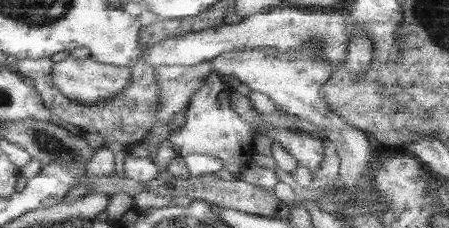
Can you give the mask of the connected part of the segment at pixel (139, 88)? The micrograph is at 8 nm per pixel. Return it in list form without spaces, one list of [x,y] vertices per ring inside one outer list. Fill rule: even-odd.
[[[22,58],[20,61],[20,74],[30,77],[28,79],[37,89],[48,109],[54,111],[61,124],[70,126],[75,131],[100,134],[106,145],[113,142],[124,145],[126,151],[132,150],[137,143],[144,143],[145,139],[152,132],[152,127],[156,125],[160,117],[160,81],[155,65],[152,65],[146,58],[142,58],[133,67],[133,81],[124,94],[118,98],[110,100],[106,104],[90,105],[82,104],[80,101],[68,98],[55,85],[53,69],[57,64],[57,59],[53,58]]]

